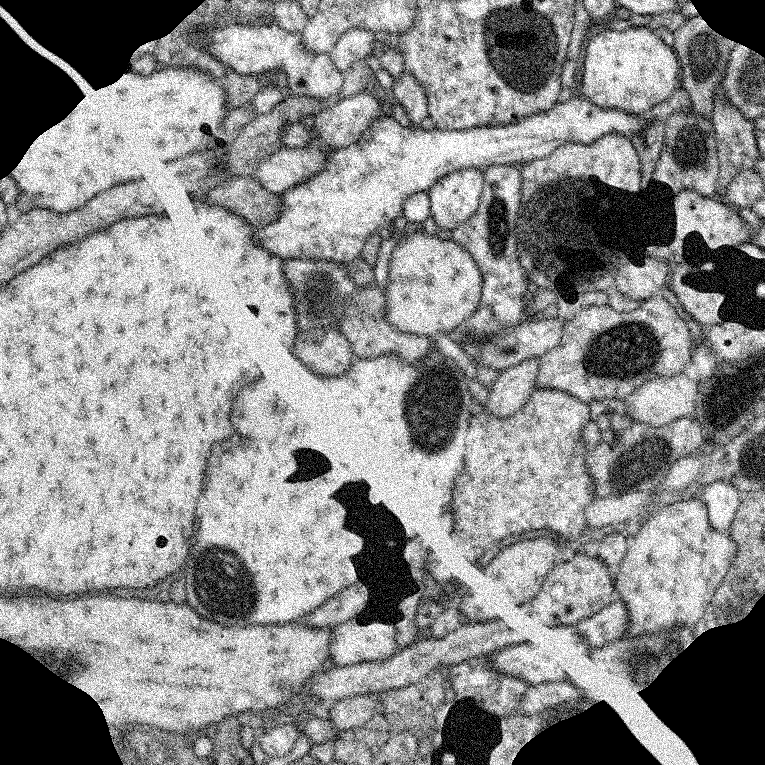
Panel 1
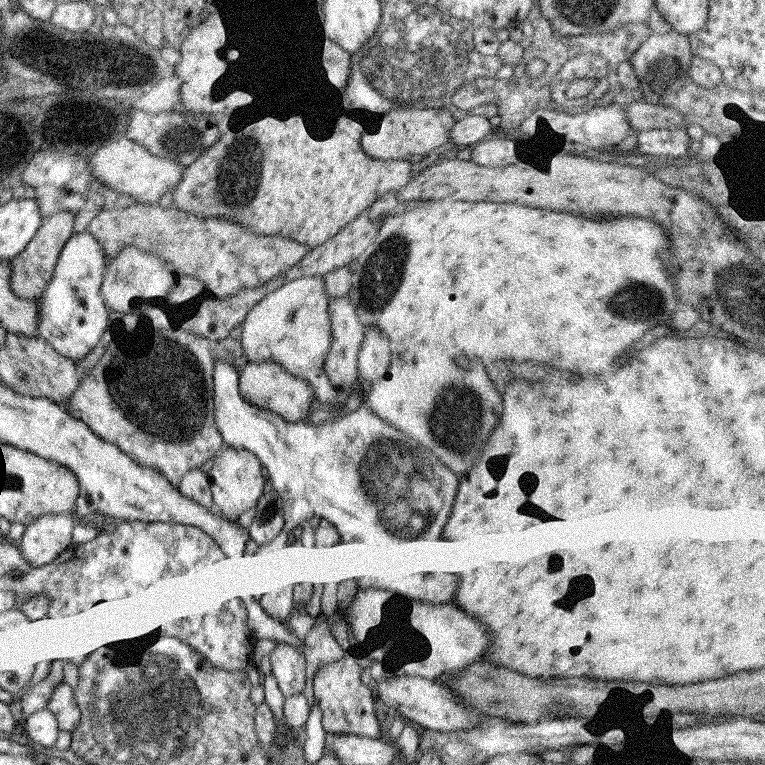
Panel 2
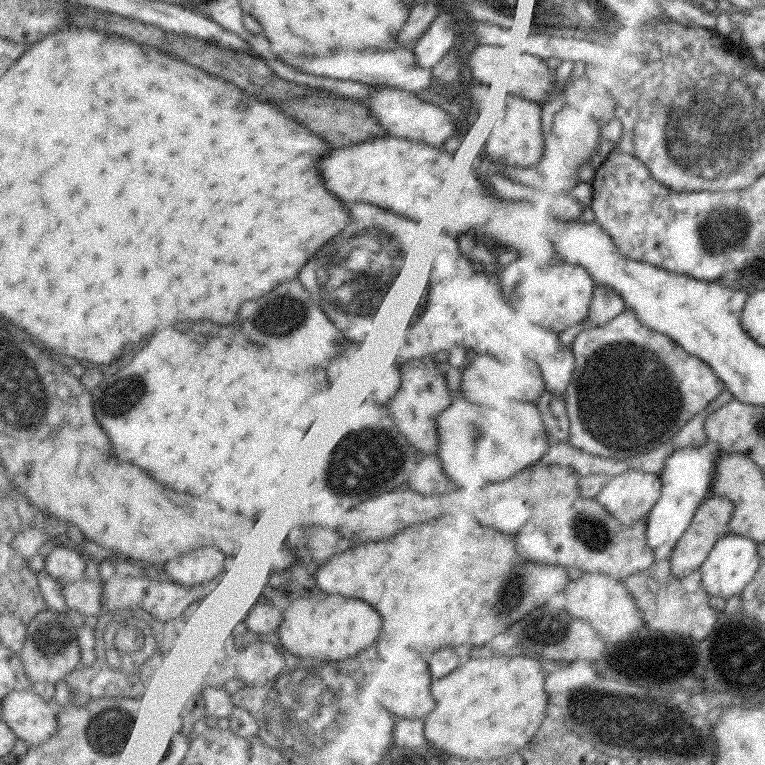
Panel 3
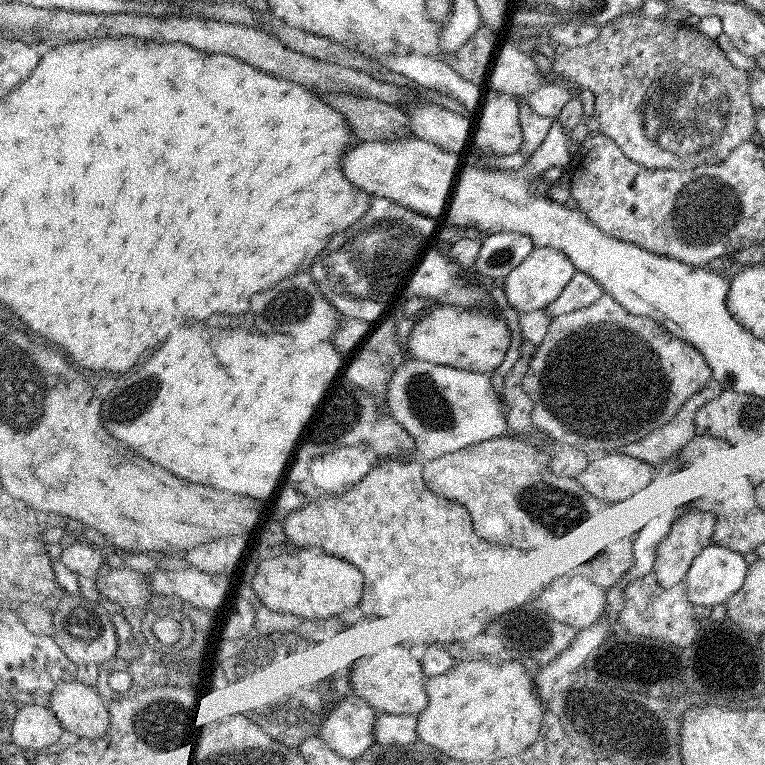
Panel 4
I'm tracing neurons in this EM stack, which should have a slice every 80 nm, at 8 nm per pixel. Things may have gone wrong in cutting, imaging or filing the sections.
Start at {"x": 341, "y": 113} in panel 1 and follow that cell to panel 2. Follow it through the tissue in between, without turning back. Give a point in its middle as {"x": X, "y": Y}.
{"x": 342, "y": 703}

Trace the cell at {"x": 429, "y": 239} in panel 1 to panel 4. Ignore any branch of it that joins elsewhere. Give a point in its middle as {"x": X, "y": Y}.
{"x": 464, "y": 338}

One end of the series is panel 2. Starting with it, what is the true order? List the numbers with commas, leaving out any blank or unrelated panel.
2, 3, 4, 1

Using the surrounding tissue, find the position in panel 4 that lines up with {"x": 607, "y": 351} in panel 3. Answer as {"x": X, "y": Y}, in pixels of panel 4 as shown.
{"x": 586, "y": 331}

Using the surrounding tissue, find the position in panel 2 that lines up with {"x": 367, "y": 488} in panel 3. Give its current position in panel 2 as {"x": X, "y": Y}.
{"x": 372, "y": 254}

